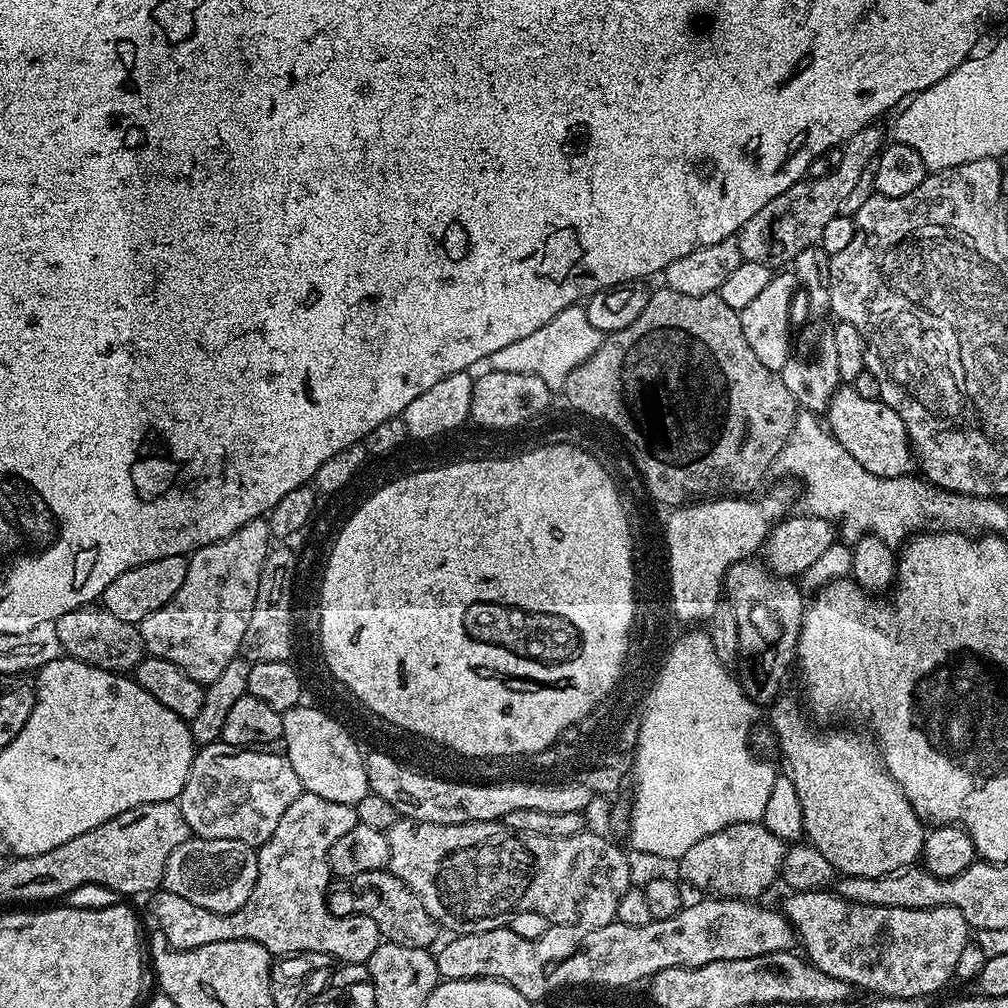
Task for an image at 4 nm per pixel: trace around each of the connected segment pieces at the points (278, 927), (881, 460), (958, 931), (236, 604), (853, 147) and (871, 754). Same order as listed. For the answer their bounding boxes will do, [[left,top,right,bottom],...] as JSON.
[[151,791,382,964],[826,386,914,478],[782,890,970,1000],[138,519,267,686],[738,122,886,266],[770,694,926,878]]

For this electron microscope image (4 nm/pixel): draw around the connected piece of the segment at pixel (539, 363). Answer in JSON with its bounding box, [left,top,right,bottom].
[488,305,604,384]

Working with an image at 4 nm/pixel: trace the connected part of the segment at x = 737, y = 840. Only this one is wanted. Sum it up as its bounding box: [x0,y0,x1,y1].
[679,823,786,902]

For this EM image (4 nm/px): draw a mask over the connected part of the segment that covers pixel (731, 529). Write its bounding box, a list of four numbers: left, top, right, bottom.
[666,488,792,626]

